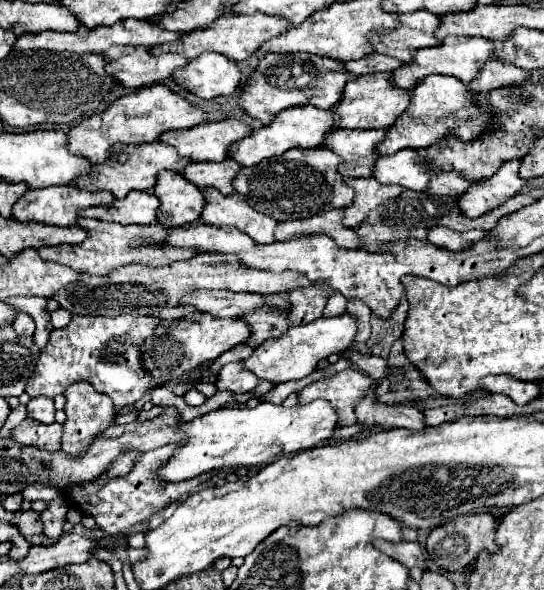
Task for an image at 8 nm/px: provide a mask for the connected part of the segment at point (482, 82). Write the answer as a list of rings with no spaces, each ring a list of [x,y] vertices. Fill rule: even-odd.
[[[488,59],[482,67],[480,73],[468,83],[470,91],[486,91],[486,89],[498,89],[504,85],[512,85],[514,81],[520,83],[528,77],[528,71],[512,67],[510,63],[500,63],[498,59]]]

